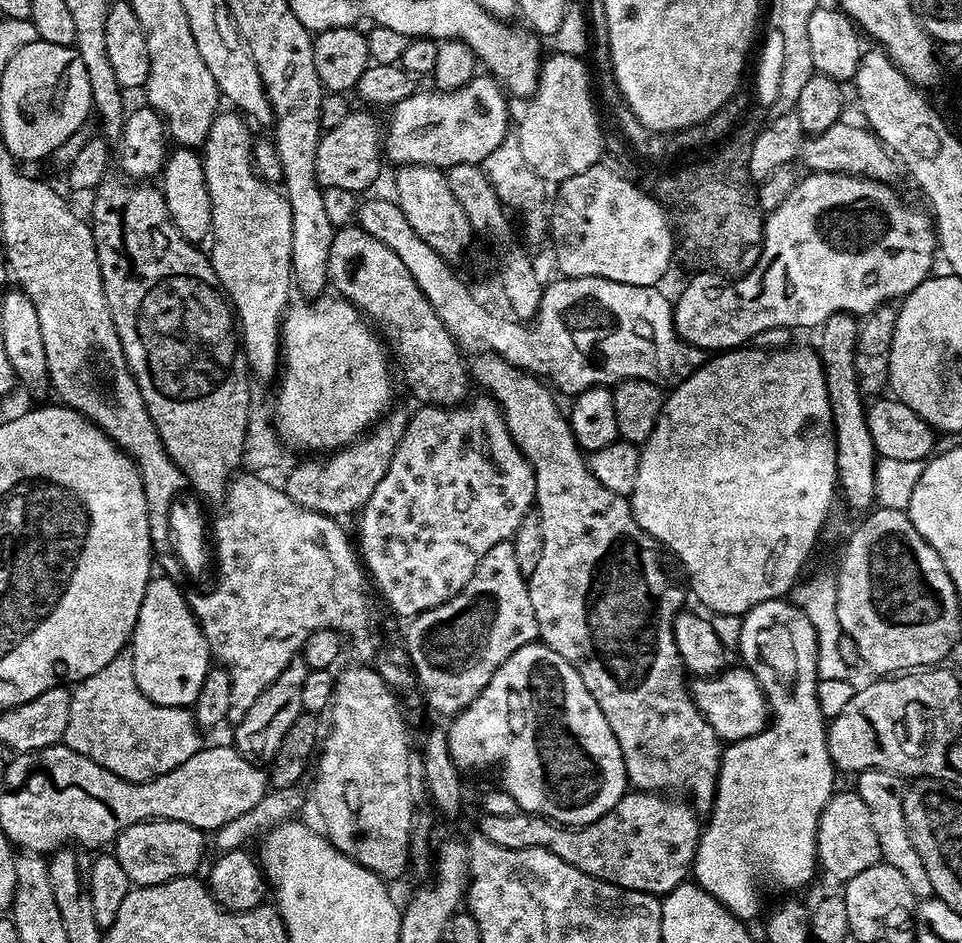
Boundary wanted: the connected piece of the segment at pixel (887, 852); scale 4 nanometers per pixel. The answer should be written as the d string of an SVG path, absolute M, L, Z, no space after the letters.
M887 768L866 770L859 773L855 780L854 791L858 798L862 798L862 802L866 802L866 810L870 810L870 823L874 826L875 837L878 838L881 861L902 873L902 878L906 878L906 883L917 898L931 897L933 891L930 878L926 875L926 866L922 866L922 857L918 855L918 850L914 850L914 842L910 842L910 834L906 830L905 781L895 771Z

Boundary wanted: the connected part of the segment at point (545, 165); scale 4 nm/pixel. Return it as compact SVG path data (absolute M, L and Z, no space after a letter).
M561 52L552 54L540 65L540 80L536 90L527 101L528 109L520 120L520 129L515 129L515 136L521 143L522 155L526 164L537 175L537 178L555 186L590 166L601 163L604 152L604 132L600 129L600 120L596 117L597 101L594 99L594 84L590 79L589 65L578 56L567 56Z

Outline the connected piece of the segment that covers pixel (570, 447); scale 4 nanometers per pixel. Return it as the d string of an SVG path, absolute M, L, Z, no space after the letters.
M487 350L471 357L470 376L499 404L508 433L531 466L536 483L534 508L542 530L542 558L527 582L530 606L534 606L534 618L538 618L539 639L550 650L562 654L586 682L586 690L590 690L606 722L610 722L614 738L618 738L628 783L635 791L683 794L693 809L711 809L720 773L722 741L692 700L689 681L684 681L686 669L674 642L672 623L685 607L684 592L686 596L686 573L680 561L638 526L629 497L606 490L590 474L585 453L576 445L569 417L560 413L552 397L553 389L541 377L516 368Z

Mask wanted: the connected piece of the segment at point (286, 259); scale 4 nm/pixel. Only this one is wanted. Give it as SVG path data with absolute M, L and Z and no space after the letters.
M235 110L221 111L210 126L210 134L202 145L202 159L206 186L210 190L212 207L212 235L210 259L212 268L218 274L218 282L226 290L238 321L242 337L244 357L248 360L248 370L253 377L268 380L277 375L282 364L280 329L282 317L289 307L288 295L293 295L292 255L290 246L294 242L294 222L291 221L288 197L271 183L260 179L250 167L250 141L248 142L249 121Z

